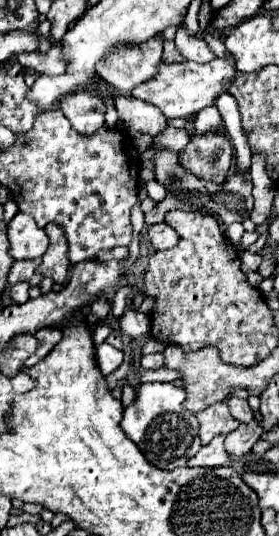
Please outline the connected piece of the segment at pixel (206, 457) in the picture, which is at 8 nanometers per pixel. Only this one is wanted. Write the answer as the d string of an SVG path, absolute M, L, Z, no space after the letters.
M216 435L208 445L202 445L202 449L188 459L188 467L220 467L230 465L230 455L224 447L224 435Z

